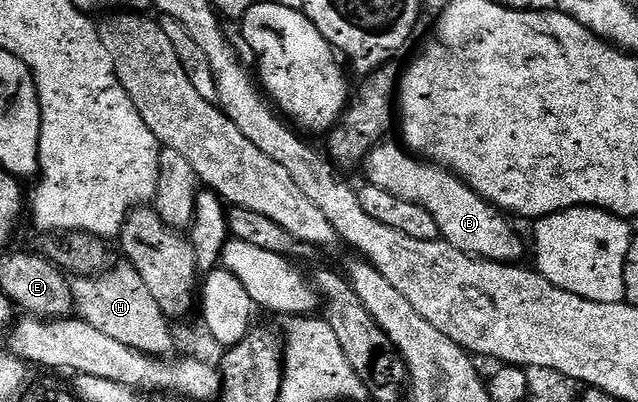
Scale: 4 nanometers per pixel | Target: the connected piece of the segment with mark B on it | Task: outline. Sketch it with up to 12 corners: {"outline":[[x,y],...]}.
{"outline":[[377,144],[371,187],[424,208],[440,239],[523,261],[509,217],[451,171]]}

